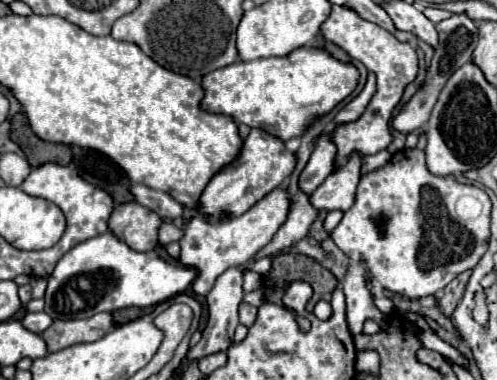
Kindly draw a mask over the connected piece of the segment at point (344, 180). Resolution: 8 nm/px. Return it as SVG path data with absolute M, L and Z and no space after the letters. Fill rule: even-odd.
M353 158L353 162L345 166L345 170L327 176L327 180L309 196L313 208L321 212L349 210L355 202L355 190L361 178L359 172L361 172L361 158Z

